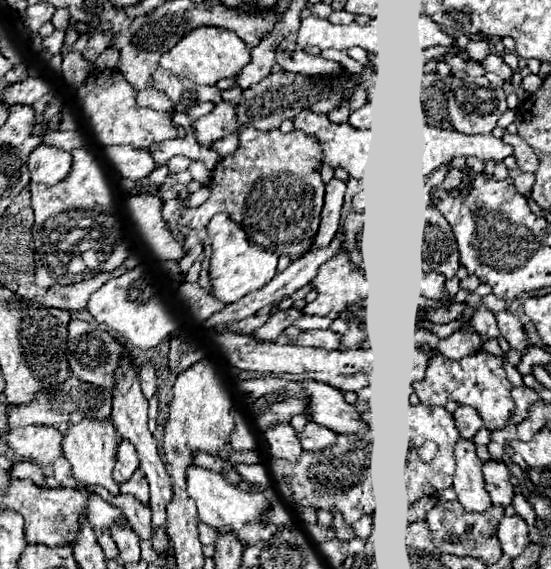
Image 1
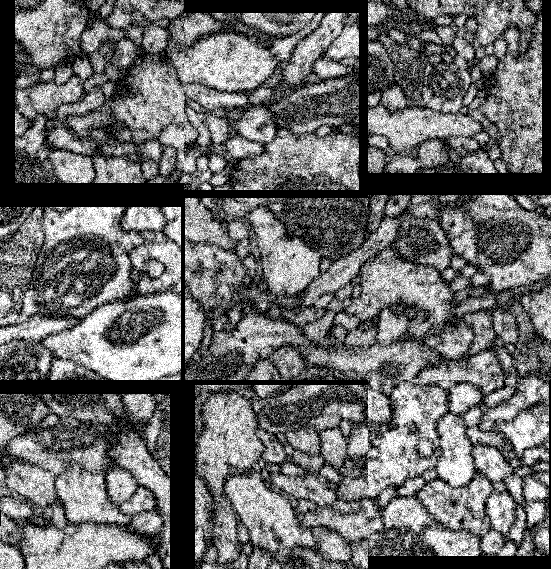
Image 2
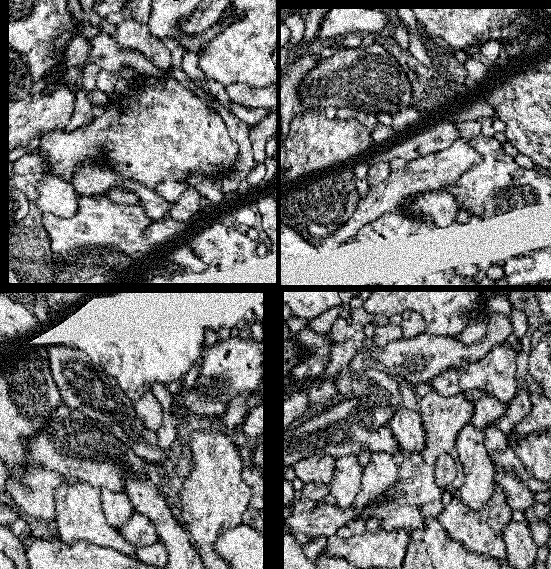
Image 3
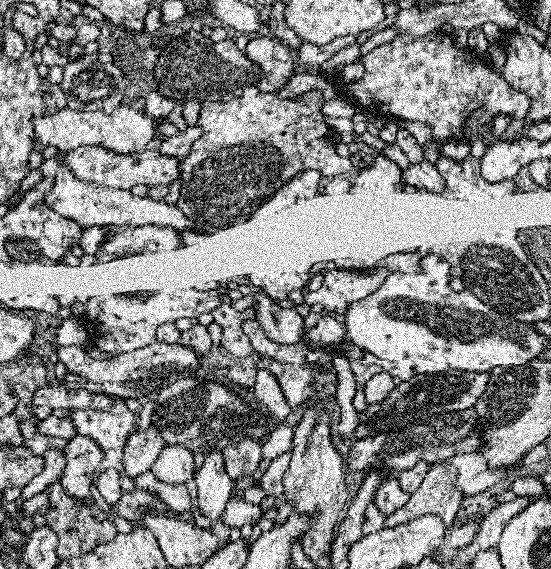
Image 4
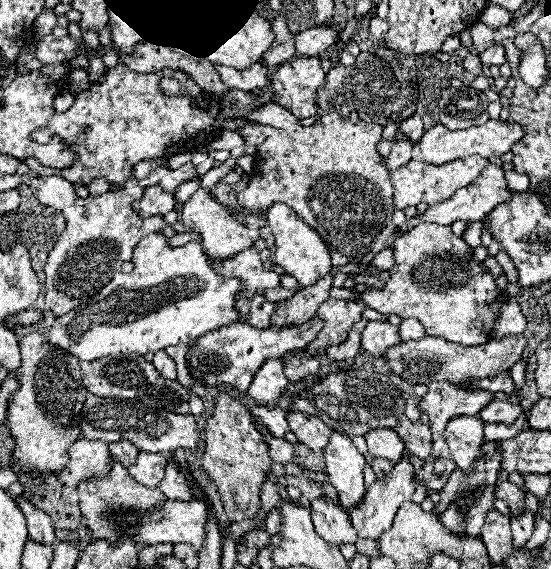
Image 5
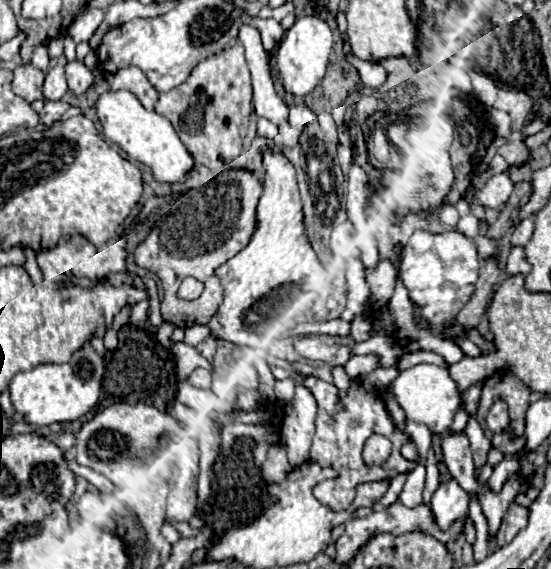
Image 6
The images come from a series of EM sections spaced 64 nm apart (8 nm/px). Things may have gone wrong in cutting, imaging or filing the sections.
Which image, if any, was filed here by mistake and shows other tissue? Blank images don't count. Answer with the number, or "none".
6

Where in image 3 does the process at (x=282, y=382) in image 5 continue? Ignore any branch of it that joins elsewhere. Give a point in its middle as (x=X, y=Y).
(x=290, y=410)

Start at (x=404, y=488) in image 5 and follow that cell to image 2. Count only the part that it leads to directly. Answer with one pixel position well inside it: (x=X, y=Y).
(x=354, y=526)

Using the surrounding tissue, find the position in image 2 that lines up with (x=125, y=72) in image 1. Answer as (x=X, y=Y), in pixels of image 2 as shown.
(x=169, y=58)

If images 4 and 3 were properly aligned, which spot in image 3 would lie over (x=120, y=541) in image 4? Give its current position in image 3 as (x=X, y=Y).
(x=437, y=527)

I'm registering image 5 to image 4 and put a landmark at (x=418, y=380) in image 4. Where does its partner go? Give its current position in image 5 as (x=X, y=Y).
(x=133, y=361)

